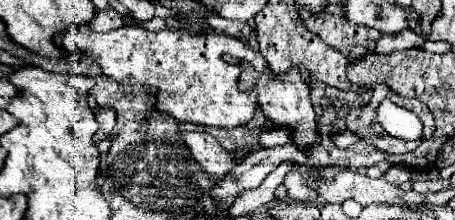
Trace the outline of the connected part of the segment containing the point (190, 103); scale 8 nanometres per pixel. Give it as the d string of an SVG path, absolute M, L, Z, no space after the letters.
M82 26L77 33L64 33L61 46L69 53L78 50L92 58L106 76L112 76L118 82L156 88L154 106L162 114L168 114L180 122L206 126L240 126L254 116L258 104L256 90L238 90L238 76L242 68L224 62L224 54L246 60L258 72L266 68L266 60L258 52L252 52L246 42L216 32L192 34L188 30L176 28L150 32L140 26L122 26L104 34L96 34Z

